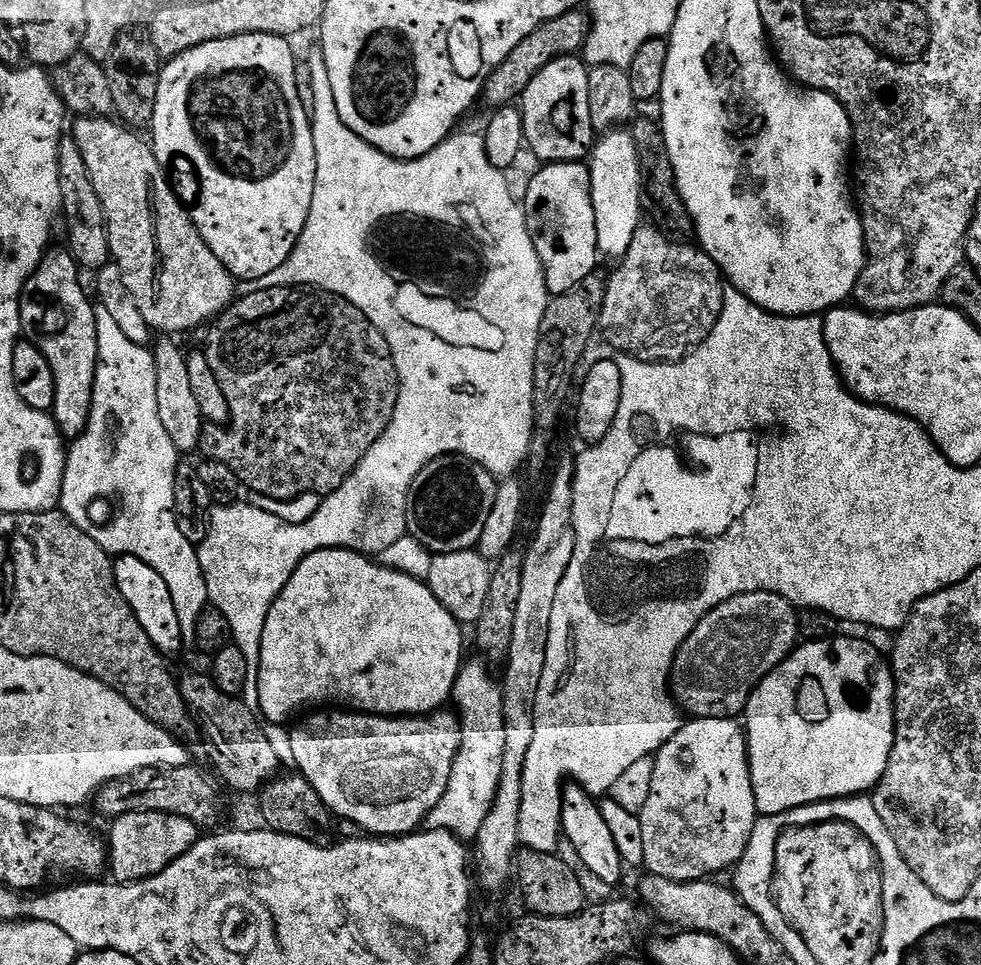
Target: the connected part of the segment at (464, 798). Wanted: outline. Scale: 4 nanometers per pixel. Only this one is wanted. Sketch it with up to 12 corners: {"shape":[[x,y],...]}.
{"shape":[[461,667],[460,749],[429,829],[475,841],[502,778],[501,685]]}

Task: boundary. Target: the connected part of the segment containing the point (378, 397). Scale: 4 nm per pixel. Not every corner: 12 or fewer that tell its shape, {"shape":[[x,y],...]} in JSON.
{"shape":[[321,288],[208,330],[249,493],[338,490],[394,418],[384,335]]}

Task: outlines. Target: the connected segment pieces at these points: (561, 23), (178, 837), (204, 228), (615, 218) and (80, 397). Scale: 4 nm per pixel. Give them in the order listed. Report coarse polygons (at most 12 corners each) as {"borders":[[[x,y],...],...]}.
{"borders":[[[567,12],[536,28],[484,83],[493,109],[519,101],[531,79],[575,56],[590,20]],[[126,814],[107,833],[110,872],[148,880],[201,839],[186,818]],[[287,39],[163,65],[152,153],[237,281],[314,202]],[[631,131],[591,150],[599,255],[622,257],[642,227]],[[49,250],[20,295],[23,339],[54,374],[50,415],[88,425],[96,308],[76,259]]]}

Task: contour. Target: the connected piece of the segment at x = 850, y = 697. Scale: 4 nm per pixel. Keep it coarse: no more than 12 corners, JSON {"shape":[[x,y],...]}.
{"shape":[[852,636],[801,643],[742,713],[756,811],[871,793],[896,683]]}

